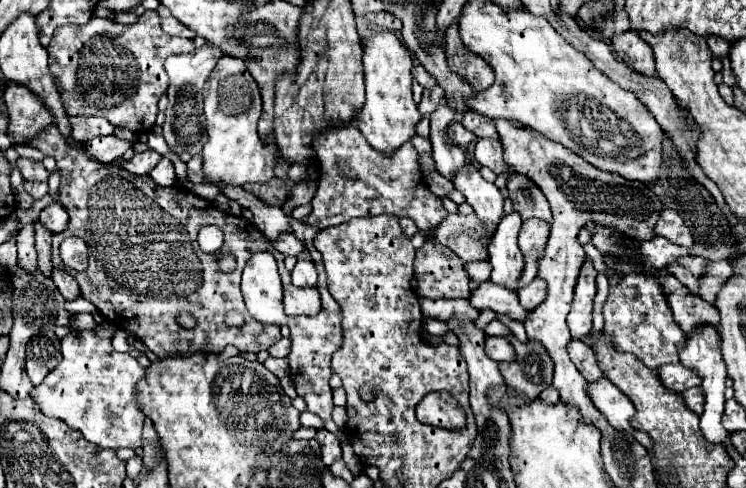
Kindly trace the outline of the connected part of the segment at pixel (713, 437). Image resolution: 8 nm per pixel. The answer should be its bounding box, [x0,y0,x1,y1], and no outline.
[679,324,729,444]

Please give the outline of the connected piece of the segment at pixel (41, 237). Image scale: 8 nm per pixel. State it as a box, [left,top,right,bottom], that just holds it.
[35,222,53,276]

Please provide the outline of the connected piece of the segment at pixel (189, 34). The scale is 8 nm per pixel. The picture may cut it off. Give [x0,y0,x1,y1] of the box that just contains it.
[157,6,195,38]

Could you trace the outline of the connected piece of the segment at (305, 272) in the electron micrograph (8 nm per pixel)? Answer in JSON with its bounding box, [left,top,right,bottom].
[291,262,317,288]

